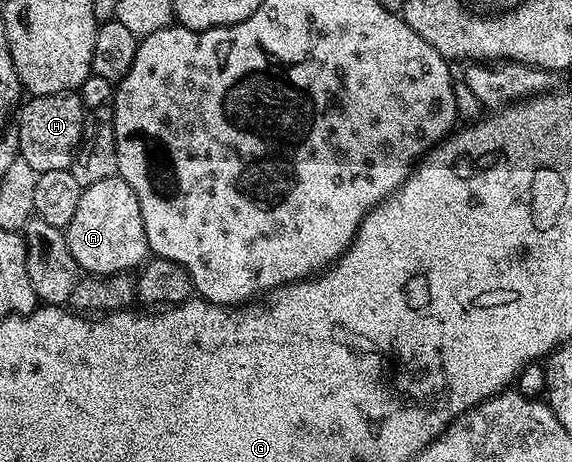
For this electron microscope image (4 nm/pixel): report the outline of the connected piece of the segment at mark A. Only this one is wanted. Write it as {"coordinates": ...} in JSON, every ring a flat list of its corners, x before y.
{"coordinates":[[119,175,111,178,103,178,103,182,95,182,82,187,79,204,75,206,75,214,72,215,68,225,63,229,65,245,71,254,71,258,77,263,82,273,94,276,112,276,124,273,126,270,140,269,146,263,150,255,149,243,143,230,139,202,127,186,127,182]]}

